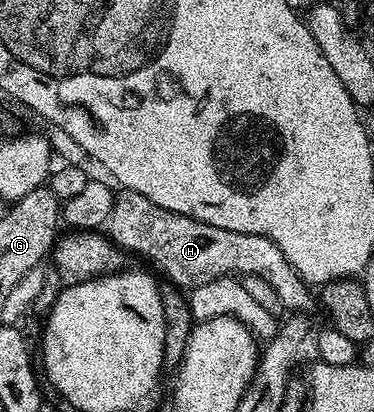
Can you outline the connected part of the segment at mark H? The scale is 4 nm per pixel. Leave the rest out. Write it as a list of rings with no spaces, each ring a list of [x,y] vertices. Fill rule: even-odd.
[[[121,189],[114,194],[107,234],[126,252],[138,251],[143,258],[150,259],[172,286],[192,289],[216,279],[258,275],[275,289],[286,312],[309,313],[313,311],[313,303],[315,307],[310,284],[301,278],[291,261],[283,257],[283,249],[279,249],[275,241],[255,233],[235,233],[231,229],[219,229],[219,225],[207,225],[190,215],[163,209],[147,201],[143,193]]]

